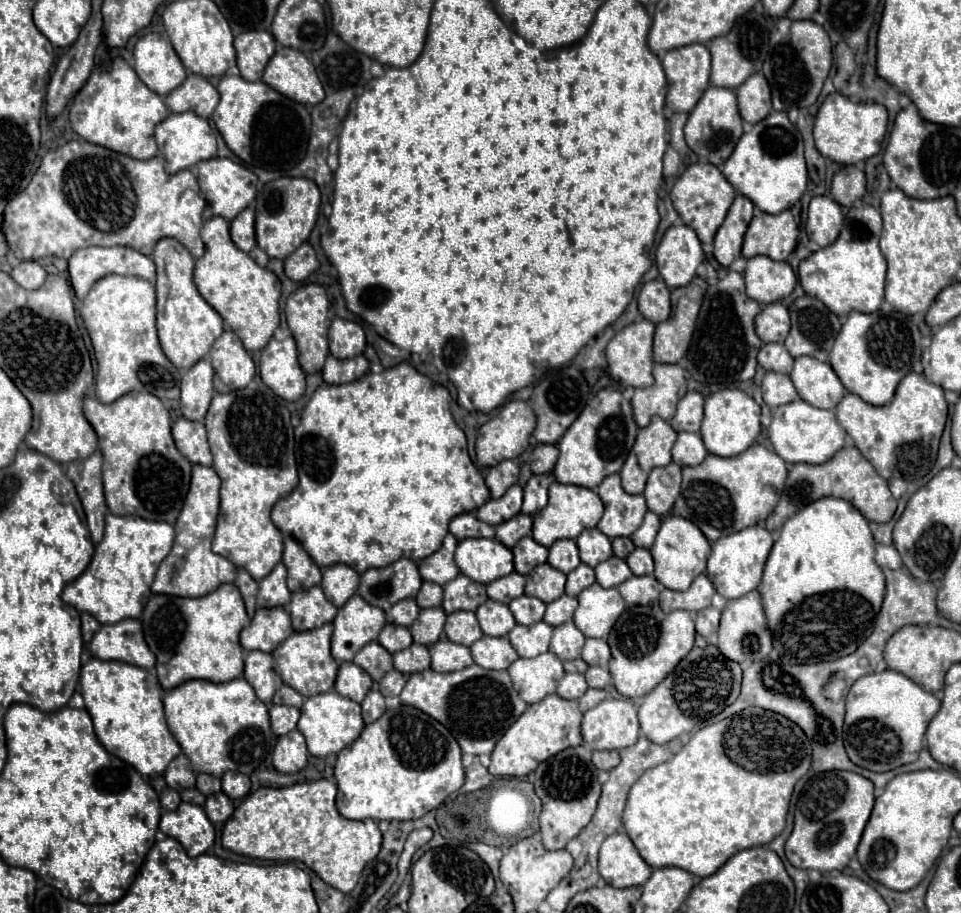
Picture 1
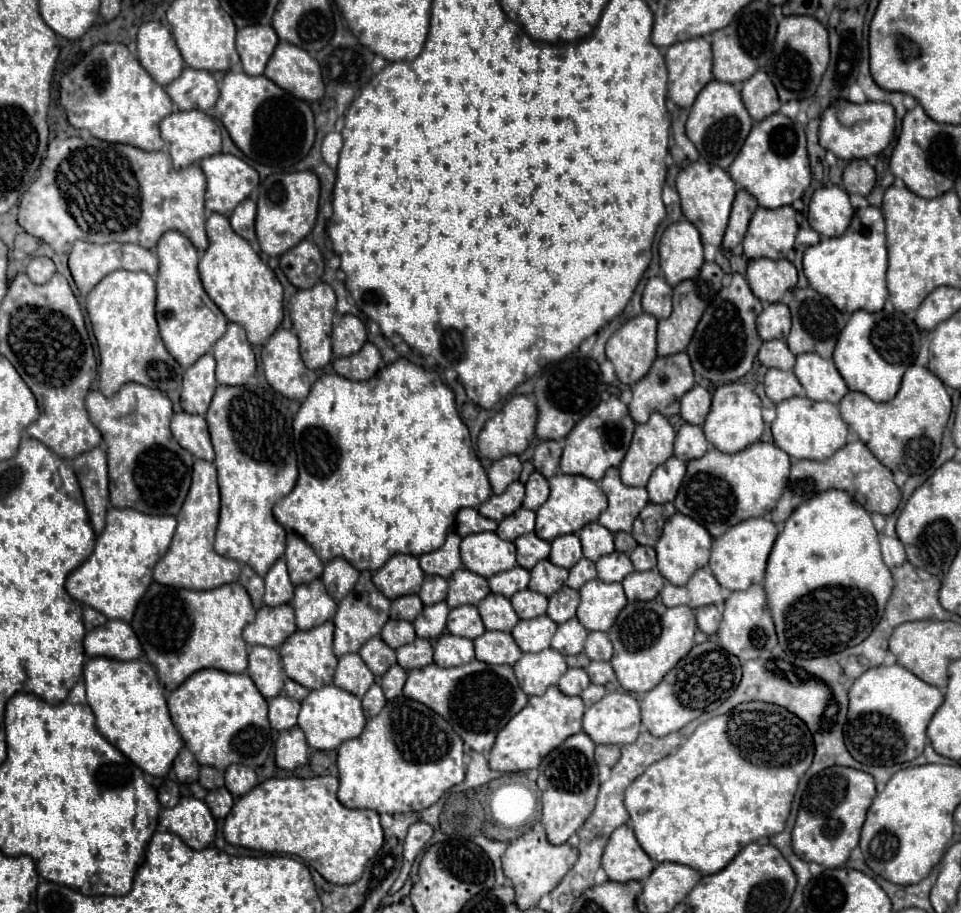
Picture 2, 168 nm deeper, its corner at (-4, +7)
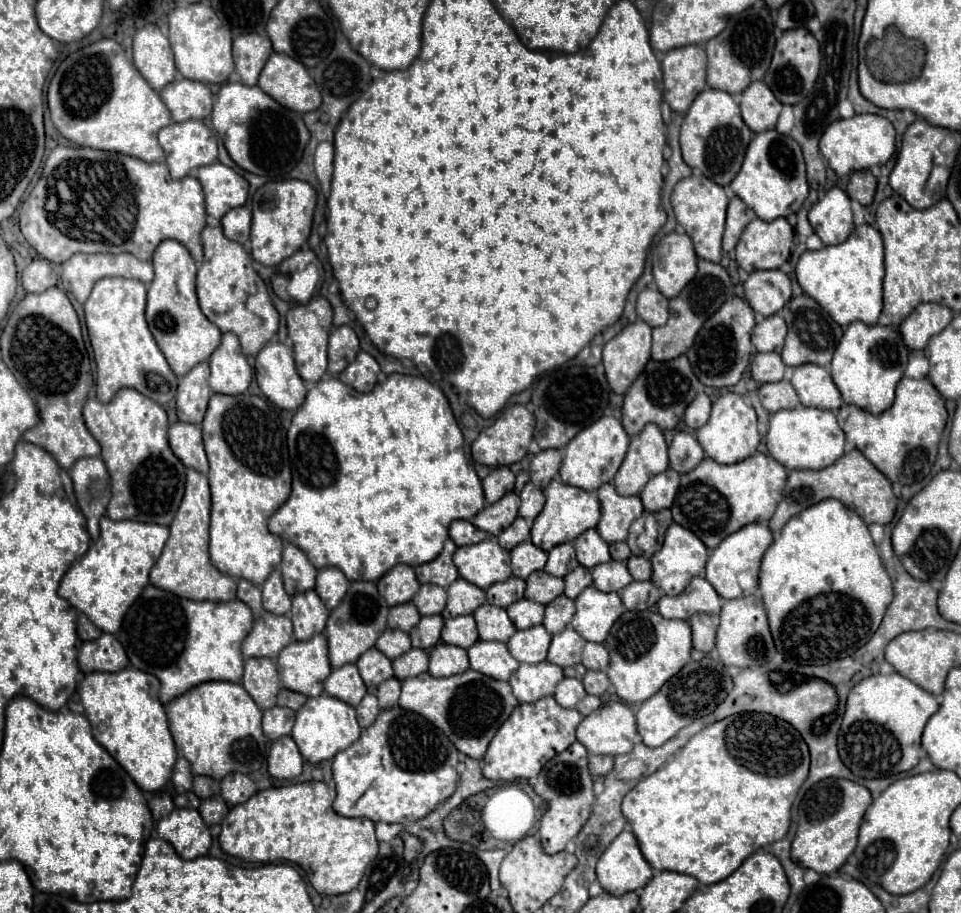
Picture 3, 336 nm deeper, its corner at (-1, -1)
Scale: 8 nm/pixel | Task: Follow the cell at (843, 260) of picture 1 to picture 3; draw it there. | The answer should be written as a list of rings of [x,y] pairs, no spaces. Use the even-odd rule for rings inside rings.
[[[857,225],[849,239],[841,245],[829,245],[819,251],[805,251],[797,263],[797,281],[801,289],[811,295],[839,325],[863,321],[877,323],[883,309],[883,239],[881,233],[869,225]]]

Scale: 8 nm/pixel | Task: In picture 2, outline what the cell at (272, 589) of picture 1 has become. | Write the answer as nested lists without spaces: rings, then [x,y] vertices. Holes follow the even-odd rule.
[[[278,559],[272,565],[272,569],[266,573],[264,581],[266,581],[266,595],[264,595],[266,605],[278,607],[278,605],[290,603],[294,599],[294,585],[290,583],[284,559]]]

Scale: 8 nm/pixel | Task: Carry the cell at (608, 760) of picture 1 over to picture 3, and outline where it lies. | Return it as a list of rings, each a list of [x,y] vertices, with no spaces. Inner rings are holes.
[[[589,755],[589,771],[595,777],[603,777],[613,769],[613,757],[611,755]]]

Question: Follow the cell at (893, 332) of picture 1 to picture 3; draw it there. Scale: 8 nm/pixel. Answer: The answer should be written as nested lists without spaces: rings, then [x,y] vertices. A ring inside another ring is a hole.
[[[863,321],[851,323],[849,329],[843,333],[843,339],[835,349],[831,361],[831,375],[843,401],[875,415],[887,411],[893,403],[895,387],[905,373],[909,353],[911,351],[903,343],[897,327],[865,325]]]

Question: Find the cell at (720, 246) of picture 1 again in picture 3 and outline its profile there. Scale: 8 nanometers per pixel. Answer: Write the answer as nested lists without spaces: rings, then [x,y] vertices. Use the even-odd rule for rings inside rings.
[[[733,197],[727,207],[727,227],[723,235],[723,251],[729,253],[735,249],[743,229],[755,219],[753,209],[749,209],[739,197]]]

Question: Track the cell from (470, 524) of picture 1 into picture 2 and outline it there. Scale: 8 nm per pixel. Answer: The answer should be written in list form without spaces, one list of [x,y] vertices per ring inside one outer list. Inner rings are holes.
[[[462,509],[456,515],[454,531],[458,531],[460,537],[466,537],[470,533],[482,533],[482,531],[496,531],[498,523],[492,519],[482,517],[476,509]]]

